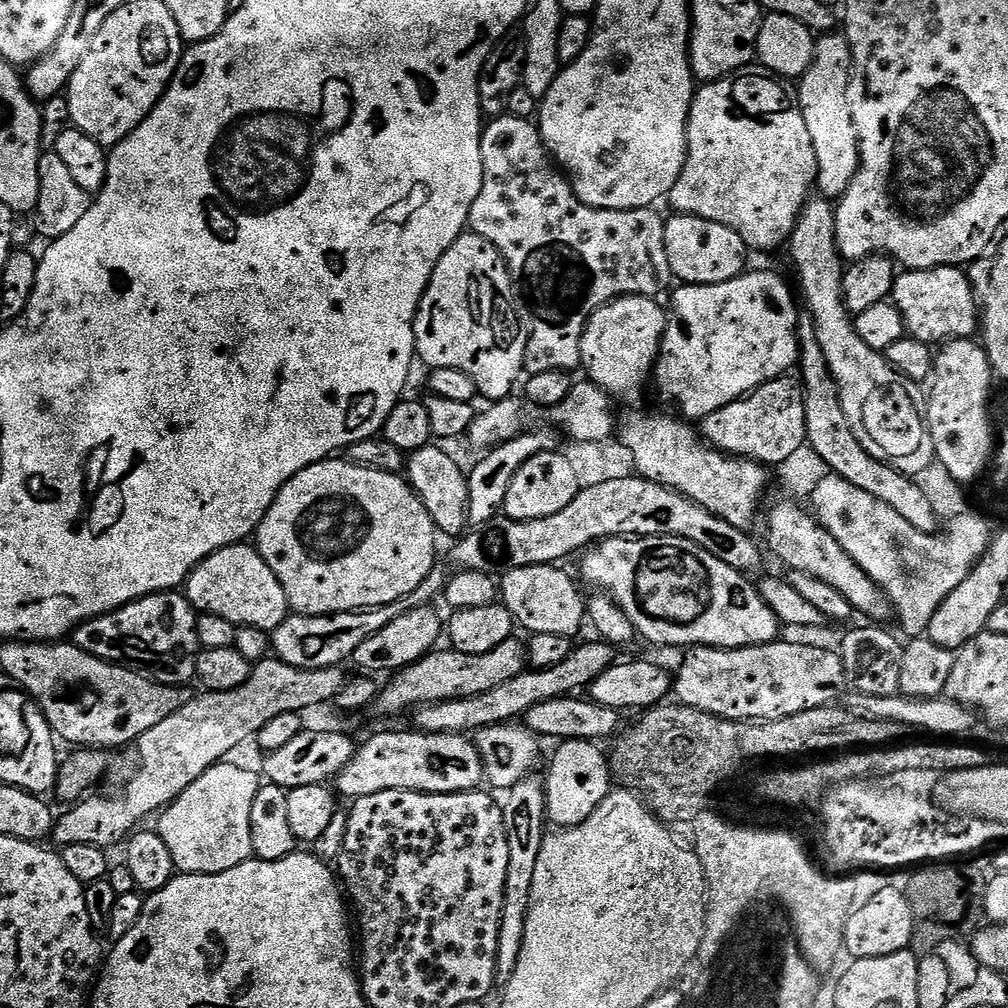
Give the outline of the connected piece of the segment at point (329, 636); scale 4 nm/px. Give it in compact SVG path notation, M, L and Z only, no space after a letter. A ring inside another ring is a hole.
M437 562L430 570L430 574L426 574L426 578L422 578L422 582L415 590L410 590L410 594L389 604L370 608L363 612L339 612L333 616L289 615L288 619L283 620L276 627L275 632L271 633L271 651L282 662L306 670L334 668L343 665L345 662L351 661L354 650L358 650L358 646L362 646L362 642L366 642L366 638L370 638L374 634L378 634L378 630L390 626L390 622L394 622L394 618L402 618L402 614L406 614L410 610L431 605L432 599L436 595L439 597L445 591L449 575L449 569L444 569L443 563Z

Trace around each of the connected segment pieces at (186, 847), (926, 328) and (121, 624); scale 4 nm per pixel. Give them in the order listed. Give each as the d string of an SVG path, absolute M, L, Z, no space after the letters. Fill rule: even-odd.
M221 762L216 764L210 770L206 770L206 774L202 774L202 778L198 778L198 782L194 782L184 791L177 800L169 804L167 808L159 813L158 819L155 821L154 830L162 838L162 842L166 842L166 846L170 849L170 854L174 857L174 866L177 873L180 874L218 874L222 870L234 870L234 866L238 866L242 862L253 859L252 843L250 842L250 806L254 806L254 794L258 794L262 780L259 775L255 776L248 768L243 768L240 764L228 764L232 762Z
M951 264L941 268L914 268L899 273L892 287L891 303L902 314L904 331L911 339L940 346L957 338L977 335L982 316L974 295L974 284L963 267Z
M176 590L155 592L78 625L76 631L71 633L70 640L86 654L97 656L99 660L107 660L110 664L118 664L121 668L129 668L141 676L149 676L160 684L188 686L196 680L196 655L202 651L196 629L197 615L187 595Z

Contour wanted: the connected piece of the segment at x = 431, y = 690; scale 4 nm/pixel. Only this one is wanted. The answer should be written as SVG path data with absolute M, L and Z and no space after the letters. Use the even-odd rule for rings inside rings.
M507 640L502 642L502 646L494 646L490 654L477 656L451 650L433 650L418 663L395 673L389 679L392 681L379 689L374 709L380 716L400 716L403 712L411 713L425 704L441 704L443 700L461 700L486 694L486 690L494 690L494 686L502 686L502 682L510 682L510 678L518 678L518 674L525 672L526 648L518 640Z

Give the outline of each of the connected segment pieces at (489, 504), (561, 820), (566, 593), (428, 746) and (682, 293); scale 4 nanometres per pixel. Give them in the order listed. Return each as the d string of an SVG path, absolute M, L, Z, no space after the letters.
M547 427L536 428L533 432L521 431L520 435L515 436L514 439L507 440L504 444L497 444L487 454L481 455L484 457L473 466L472 472L470 468L467 473L469 525L485 524L496 519L498 513L503 509L506 490L514 474L518 474L518 470L522 470L522 466L526 466L530 458L543 452L555 452L561 447L559 445L560 440L562 441L561 433L555 427Z
M565 740L548 764L548 776L544 780L544 797L548 803L548 819L557 829L573 828L601 804L613 791L614 777L610 760L599 743L590 740Z
M555 564L522 566L509 568L499 577L499 599L510 610L513 621L519 627L521 624L528 634L558 634L572 638L580 623L585 623L586 596L580 593L581 585L575 579L572 581L562 569Z
M409 730L380 732L368 744L361 743L352 761L336 775L334 788L341 797L349 798L382 794L382 790L450 794L479 789L484 779L480 751L467 735Z
M751 272L735 276L730 282L718 282L717 284L686 284L677 287L677 292L672 296L672 308L670 304L670 315L668 325L664 331L664 337L660 343L660 357L656 360L654 369L654 385L668 400L676 400L679 415L692 422L703 421L704 417L714 414L714 410L722 410L735 400L741 400L755 388L761 388L766 382L779 380L787 377L788 372L797 367L800 359L800 342L798 339L798 315L796 316L796 300L792 297L792 288L776 272Z

